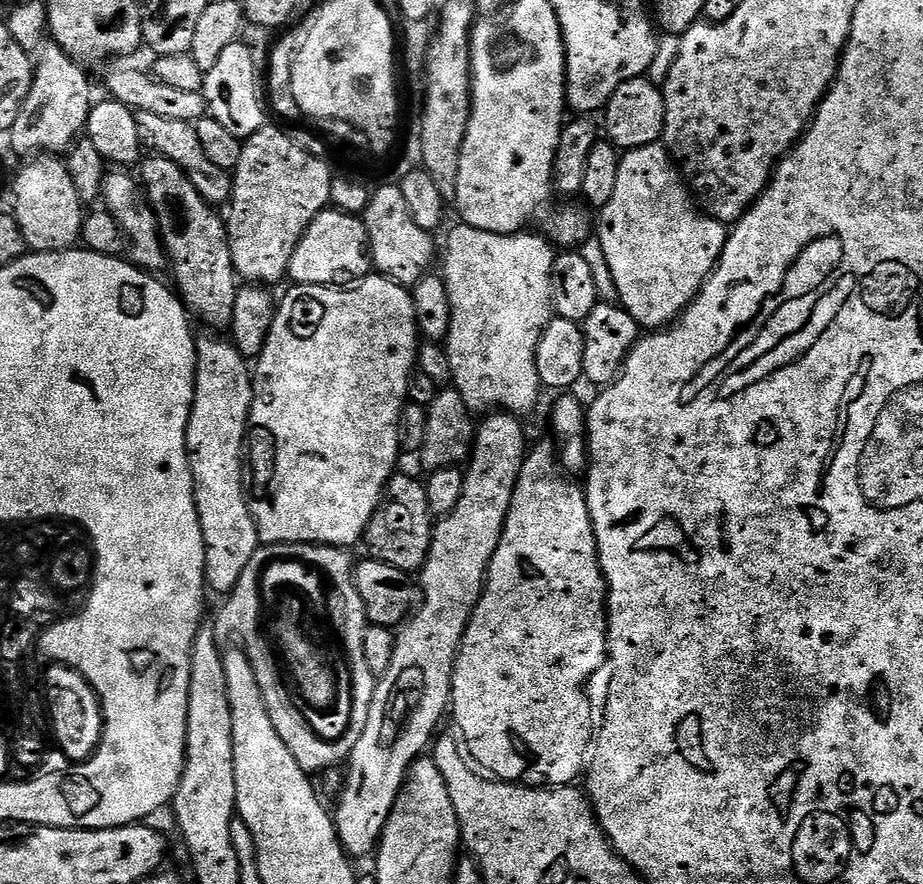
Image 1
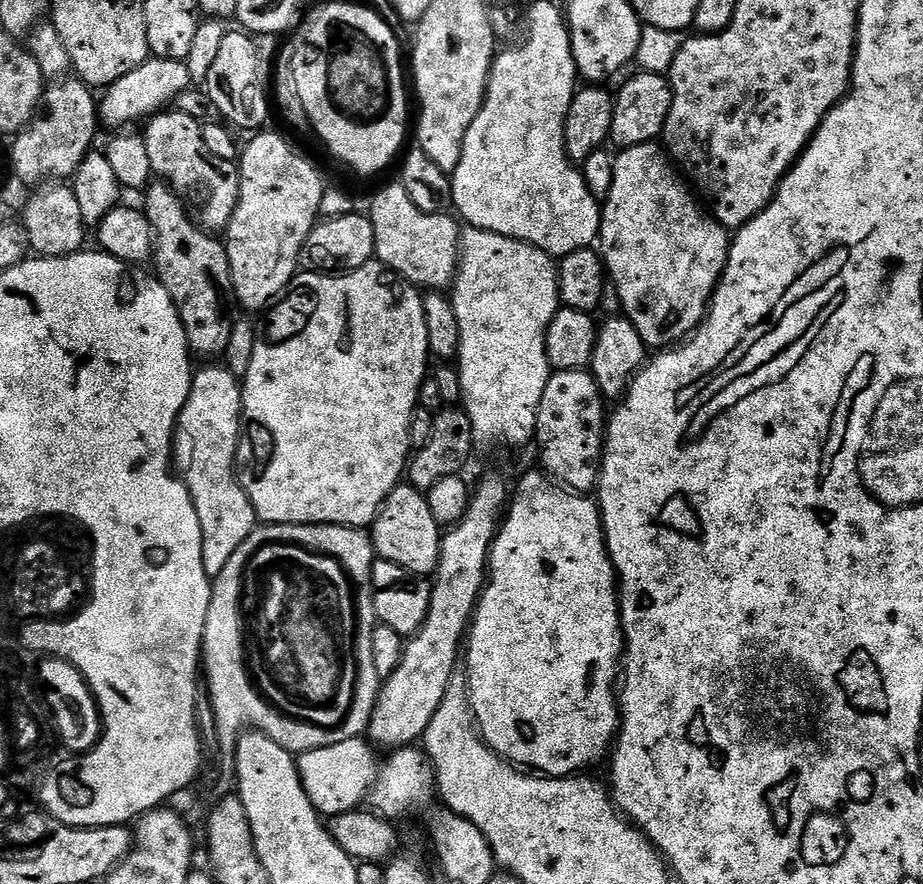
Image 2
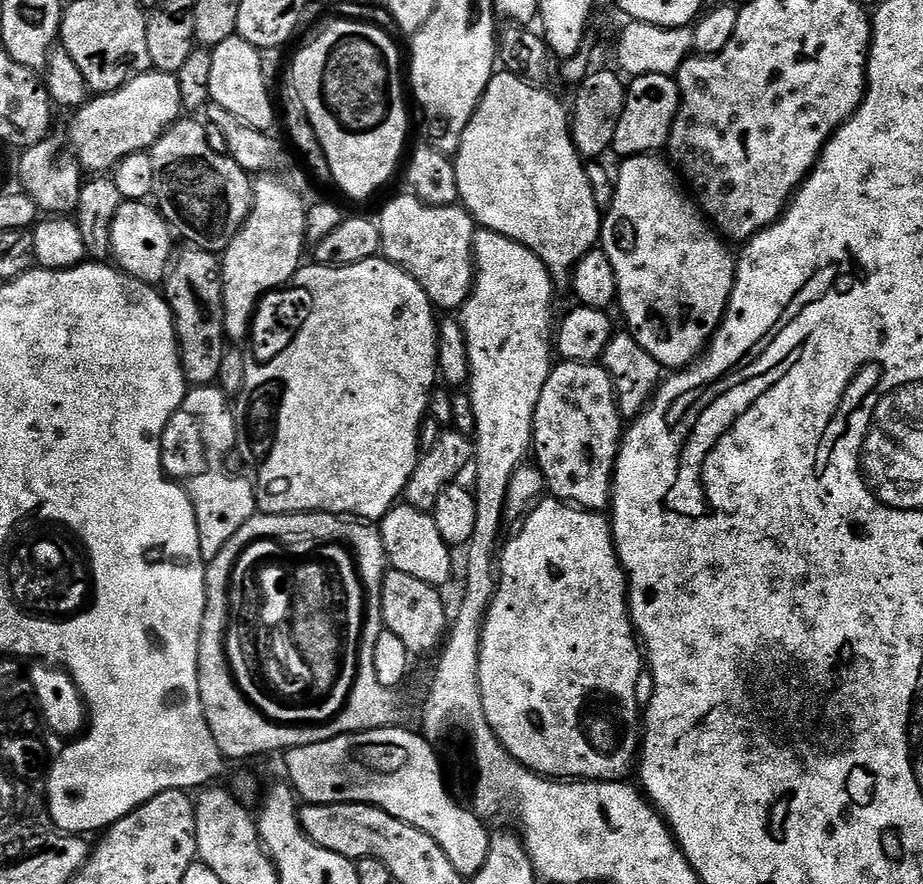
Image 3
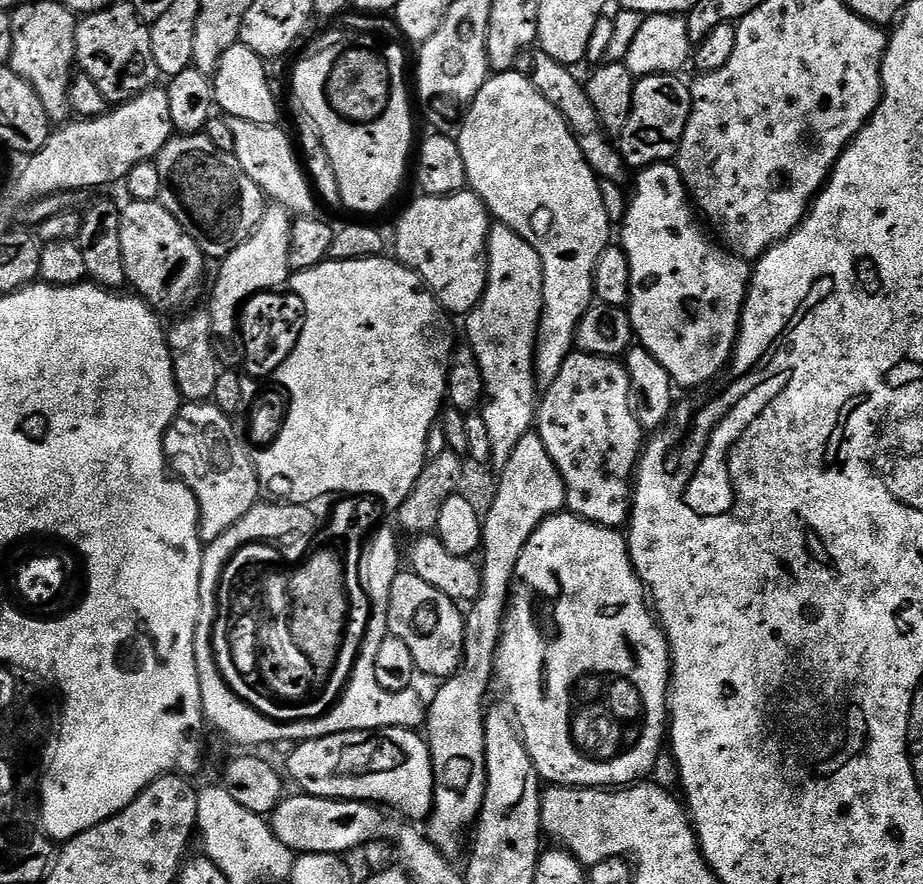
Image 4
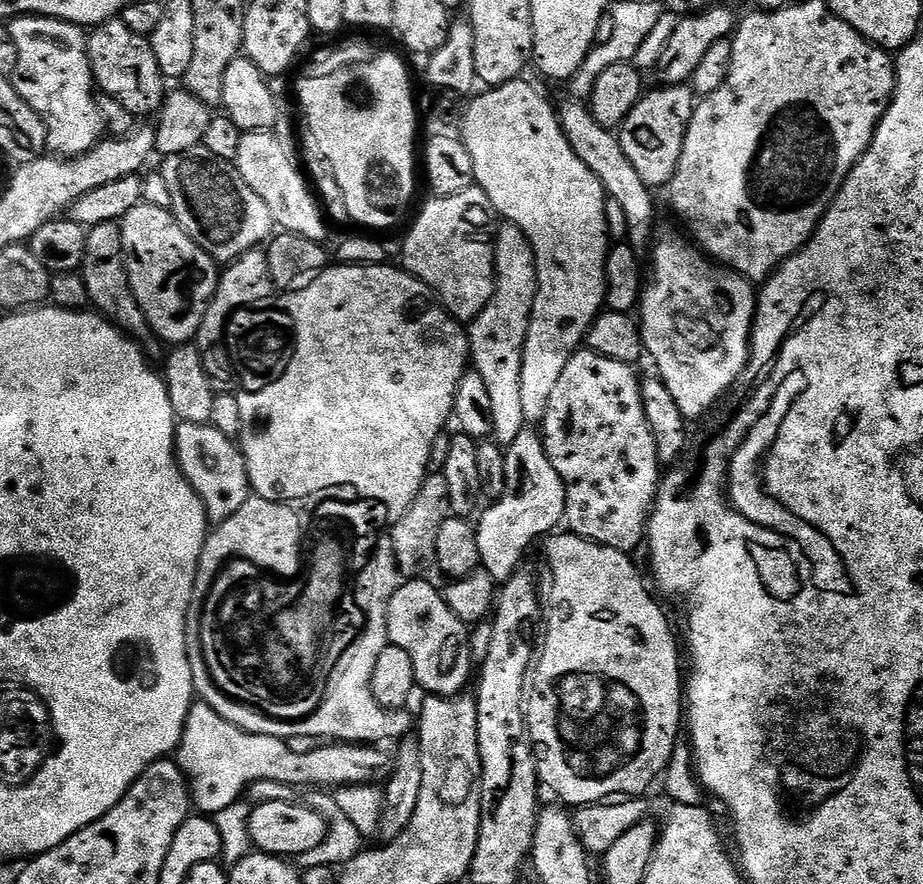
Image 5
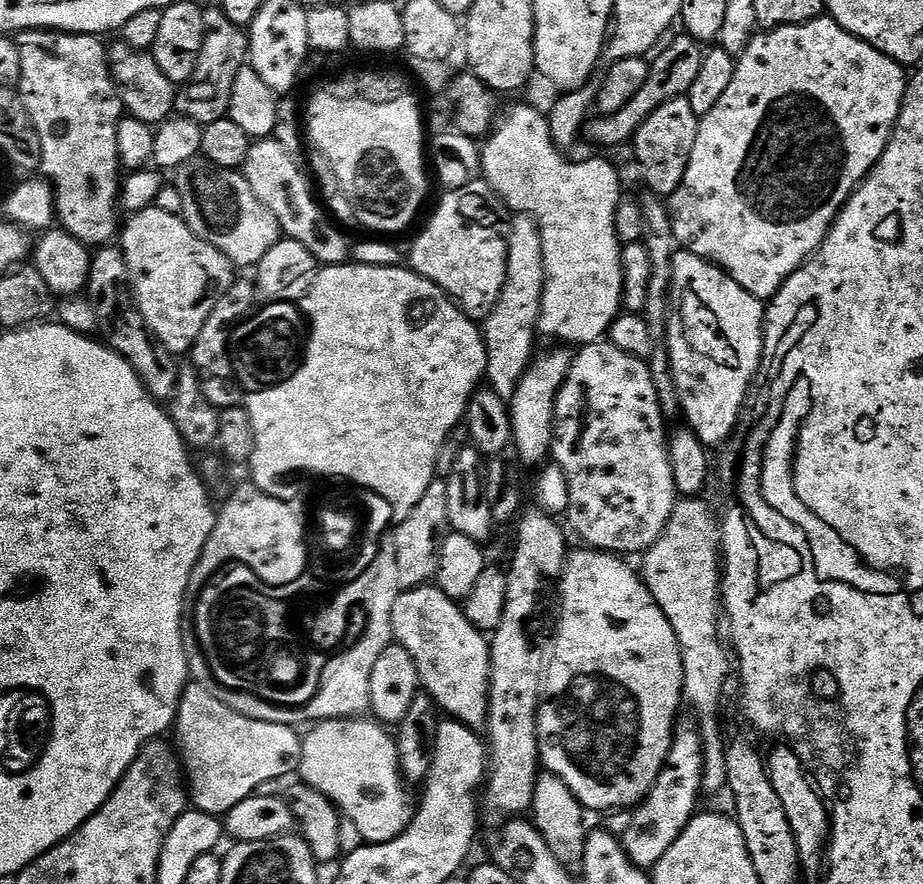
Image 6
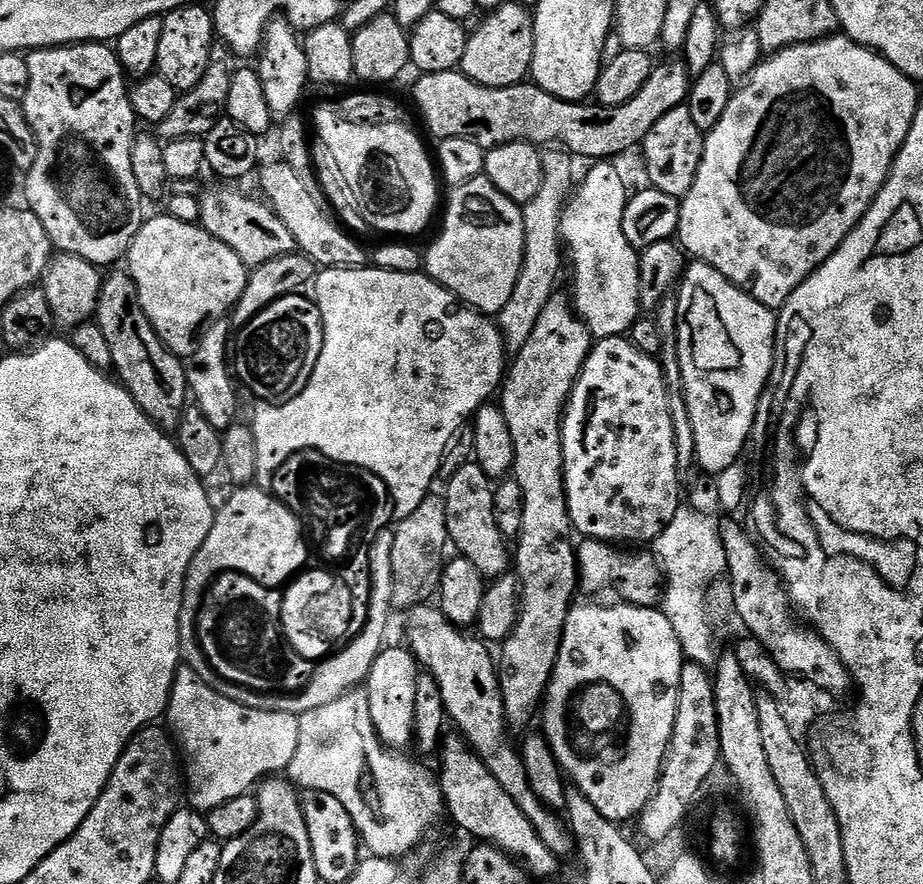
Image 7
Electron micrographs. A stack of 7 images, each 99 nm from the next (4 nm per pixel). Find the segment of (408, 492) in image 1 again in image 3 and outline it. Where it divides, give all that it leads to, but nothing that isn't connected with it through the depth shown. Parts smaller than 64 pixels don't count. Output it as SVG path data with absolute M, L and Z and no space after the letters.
M400 502L384 515L378 527L389 565L395 571L410 574L410 578L418 578L437 590L443 589L443 584L451 582L454 552L444 541L442 534L438 534L438 526L431 512L423 512L406 502Z

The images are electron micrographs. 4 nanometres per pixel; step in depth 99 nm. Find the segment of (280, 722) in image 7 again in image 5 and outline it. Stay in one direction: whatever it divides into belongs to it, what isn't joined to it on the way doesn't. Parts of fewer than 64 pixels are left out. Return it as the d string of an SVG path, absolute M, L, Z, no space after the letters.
M203 702L193 703L191 710L188 711L188 717L186 718L186 726L184 727L184 733L180 739L180 746L174 753L174 759L179 764L180 769L184 772L185 778L188 780L188 791L192 794L192 803L201 813L215 814L226 810L226 806L237 803L241 799L242 793L251 788L253 784L258 783L259 780L274 780L276 782L282 782L284 784L290 784L293 786L300 786L300 783L304 783L304 786L347 786L353 782L380 782L389 775L390 772L390 756L384 752L379 752L381 749L376 746L369 746L366 744L353 744L351 742L332 742L327 746L328 748L316 748L313 752L295 752L290 745L287 744L287 739L281 738L276 734L269 734L266 732L247 732L240 725L233 722L233 720L226 719L222 714L215 712L209 704Z

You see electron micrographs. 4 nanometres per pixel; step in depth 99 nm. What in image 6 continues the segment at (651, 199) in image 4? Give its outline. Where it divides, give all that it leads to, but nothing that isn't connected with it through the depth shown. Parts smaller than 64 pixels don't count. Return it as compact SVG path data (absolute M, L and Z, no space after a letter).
M680 250L672 263L672 295L670 297L670 311L668 313L668 353L672 363L672 377L676 383L676 393L680 399L682 416L687 427L691 428L698 439L705 446L723 445L736 431L736 424L740 421L740 414L746 407L748 389L752 387L752 380L760 369L760 359L764 357L764 325L766 323L765 305L754 294L750 294L734 278L729 276L719 264L713 264L710 260L704 260L701 256L695 256L693 252Z

